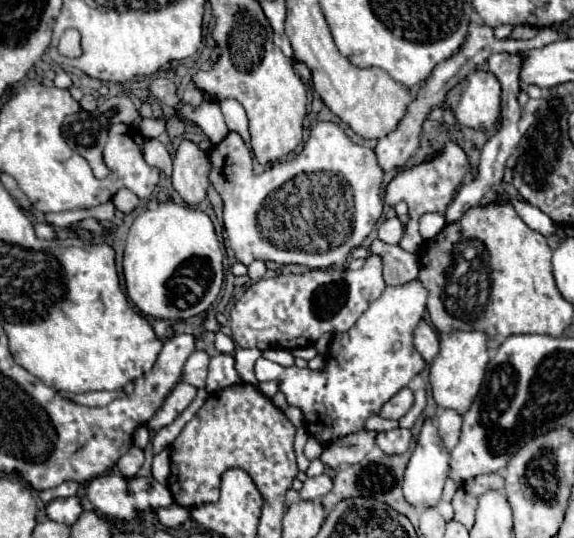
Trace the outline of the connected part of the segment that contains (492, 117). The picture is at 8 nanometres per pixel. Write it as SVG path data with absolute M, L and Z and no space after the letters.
M471 72L449 90L447 106L455 112L459 124L489 132L501 116L501 84L491 72Z

